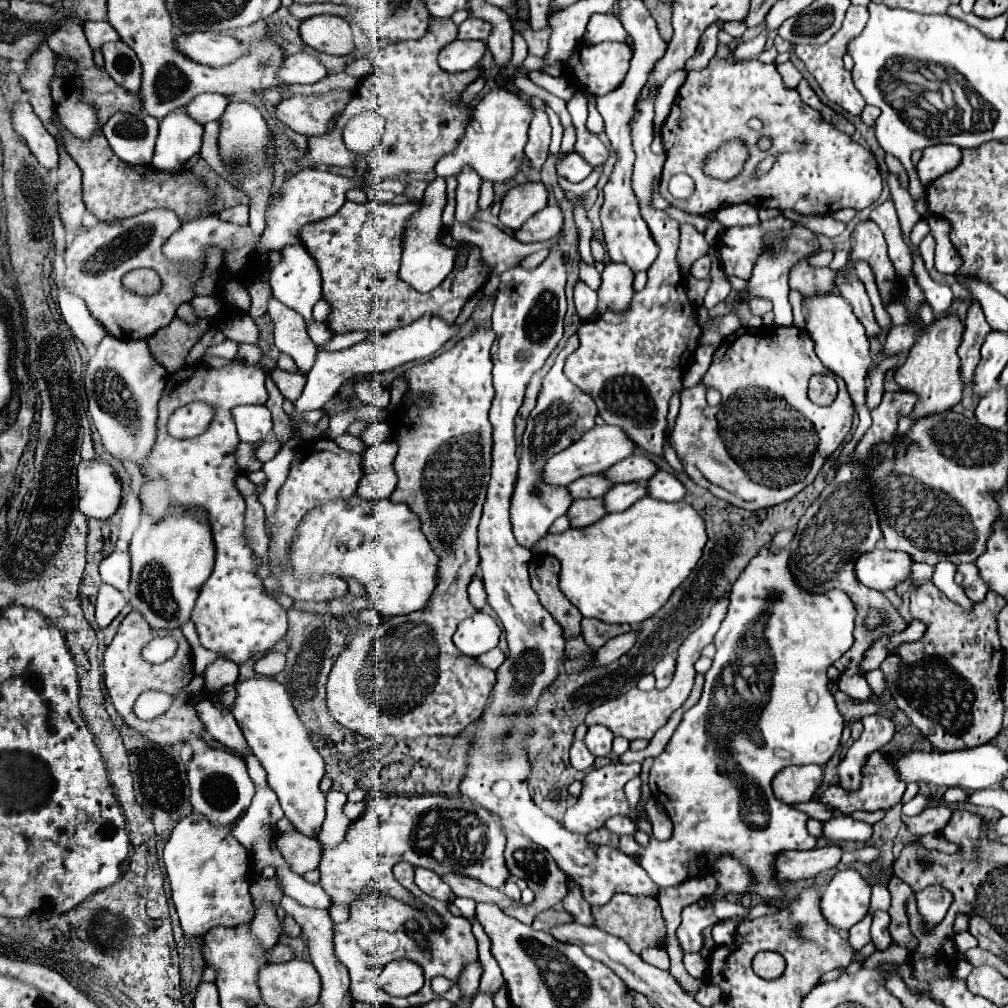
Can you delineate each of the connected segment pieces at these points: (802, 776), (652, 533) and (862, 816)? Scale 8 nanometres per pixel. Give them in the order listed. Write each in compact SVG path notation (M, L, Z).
M790 766L772 780L772 792L786 804L808 802L822 782L822 766Z
M650 496L638 500L620 514L606 514L592 526L568 528L564 534L546 534L534 552L552 554L560 562L562 594L582 612L582 616L606 620L610 624L636 626L654 616L670 598L670 594L686 580L702 556L706 530L702 516L686 502L658 502Z
M878 810L876 812L854 812L850 817L854 818L855 820L864 821L866 823L869 823L871 825L875 824L876 822L880 821L882 818L884 818L886 813L886 810Z

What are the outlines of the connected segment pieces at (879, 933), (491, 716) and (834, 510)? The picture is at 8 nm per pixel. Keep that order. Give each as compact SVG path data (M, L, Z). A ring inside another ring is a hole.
M874 912L872 916L872 942L876 944L876 950L884 950L892 944L892 938L888 934L888 924L890 924L890 916L888 912Z
M552 248L546 260L534 270L526 270L520 264L500 274L500 286L494 300L492 330L496 340L492 344L494 362L494 402L490 410L490 422L494 426L494 450L492 450L492 480L488 484L484 512L478 528L478 556L484 590L488 604L498 614L510 656L498 668L498 680L490 692L490 700L474 728L472 746L466 760L466 772L460 782L460 792L472 802L478 802L486 810L500 814L502 820L512 820L522 834L548 850L556 864L582 888L590 906L608 904L618 892L632 896L658 898L658 886L648 874L618 848L594 846L586 834L568 832L560 822L546 816L530 800L528 776L530 760L526 760L526 728L530 728L530 712L542 696L542 688L552 684L560 676L560 668L566 660L566 640L562 626L542 608L538 594L532 592L528 580L528 560L532 552L522 548L512 534L510 524L510 496L514 492L518 460L514 440L514 418L522 404L526 384L534 370L540 370L558 346L562 338L564 314L566 314L566 254Z
M848 458L846 464L838 470L836 478L822 490L820 498L800 518L796 536L790 544L790 554L792 554L790 568L802 588L806 588L808 592L812 592L812 590L826 592L826 590L838 588L838 590L846 592L850 596L850 600L854 600L854 604L856 604L858 618L856 618L856 628L854 628L854 644L846 652L846 656L842 656L840 660L834 662L834 666L842 674L848 674L848 676L858 674L858 664L862 660L862 652L880 634L880 628L876 628L874 632L866 632L864 618L868 616L870 608L882 608L884 612L894 608L882 596L882 592L862 586L854 576L854 560L862 552L874 550L876 542L882 538L878 516L876 516L872 500L868 496L868 484L870 482L866 480L864 470L856 462L852 462L852 458Z

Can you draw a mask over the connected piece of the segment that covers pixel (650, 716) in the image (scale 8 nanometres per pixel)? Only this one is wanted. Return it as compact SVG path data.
M728 592L726 596L722 596L724 600L718 600L718 604L714 604L714 608L710 610L708 618L702 622L702 626L698 630L694 630L684 642L682 646L678 648L678 662L676 662L676 672L674 672L674 678L670 682L668 688L664 690L650 690L650 692L642 692L638 688L632 688L628 692L624 692L622 696L610 700L610 702L604 702L600 704L598 708L592 708L588 714L586 714L586 724L602 724L606 728L612 730L614 736L622 736L626 740L636 740L636 738L652 738L654 732L664 726L670 718L670 714L674 710L678 710L684 700L688 698L690 690L692 690L692 684L694 684L694 676L696 676L696 670L694 670L694 664L696 660L700 658L700 652L706 644L712 642L714 634L718 632L724 616L726 616L726 610L728 610Z

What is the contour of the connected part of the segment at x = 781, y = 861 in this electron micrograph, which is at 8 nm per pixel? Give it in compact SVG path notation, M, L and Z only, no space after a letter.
M836 844L806 850L806 852L800 852L800 850L782 852L776 858L776 872L780 880L796 882L834 868L840 862L840 856L842 856L842 848Z

